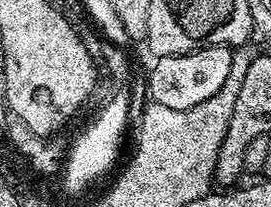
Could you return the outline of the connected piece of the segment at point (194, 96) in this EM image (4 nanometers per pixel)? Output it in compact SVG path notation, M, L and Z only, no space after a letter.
M205 46L189 50L187 54L159 58L150 70L149 101L177 110L196 108L196 104L204 104L204 100L216 96L216 92L224 88L224 80L228 80L228 72L232 72L233 59L234 50L228 46Z

